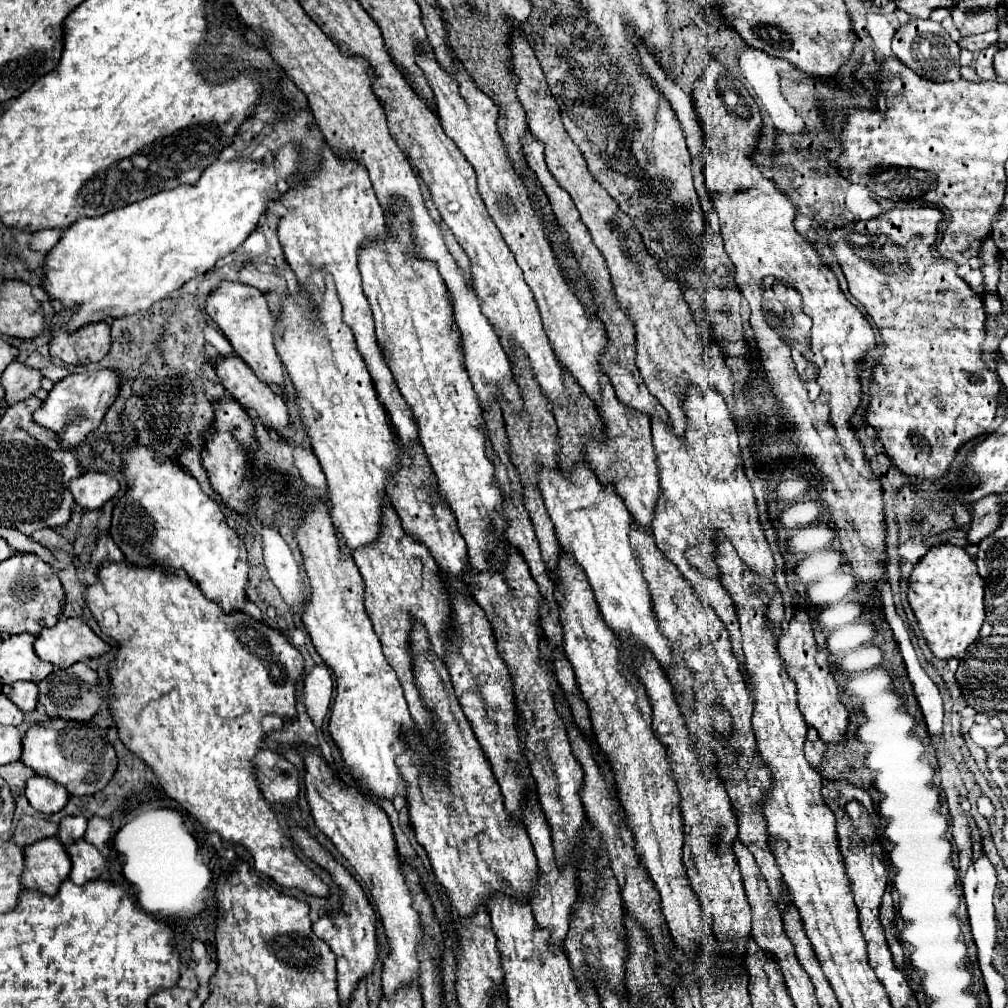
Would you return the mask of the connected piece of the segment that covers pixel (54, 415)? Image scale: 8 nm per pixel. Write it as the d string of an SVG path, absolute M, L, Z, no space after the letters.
M110 369L68 375L54 385L44 405L34 413L34 421L42 427L52 429L62 439L62 445L72 449L84 439L84 435L88 435L96 425L100 425L104 413L116 401L116 383L120 383L120 379L116 379L116 373Z

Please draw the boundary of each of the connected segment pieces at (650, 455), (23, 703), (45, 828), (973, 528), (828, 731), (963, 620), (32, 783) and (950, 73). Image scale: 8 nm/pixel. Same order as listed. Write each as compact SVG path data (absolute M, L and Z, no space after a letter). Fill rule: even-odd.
M608 377L602 379L602 413L604 413L604 445L596 441L596 445L588 447L586 457L592 467L592 471L598 475L600 483L612 483L616 493L624 499L628 511L632 513L634 521L638 527L644 531L652 531L652 519L654 519L654 509L656 509L656 499L660 497L660 473L654 457L654 445L652 445L652 435L650 435L650 417L638 415L636 411L630 411L624 407L614 393L614 387Z
M12 683L4 685L2 693L14 701L22 711L34 711L38 705L38 685L34 683Z
M24 815L14 831L14 843L20 847L28 847L40 839L46 837L58 837L58 825L52 821L46 821L42 817L28 817Z
M986 495L972 503L972 523L968 527L968 541L980 543L980 539L992 535L994 527L1000 523L1000 511L1004 511L1004 503L1000 495Z
M794 609L794 615L788 627L784 629L784 635L780 635L778 651L780 651L780 657L784 659L784 667L788 667L788 675L798 687L798 705L806 723L818 731L822 741L840 743L848 729L850 711L842 703L842 691L832 673L828 649L820 645L814 637L814 621L808 609Z
M940 543L914 567L908 587L908 601L918 619L924 639L932 653L940 659L956 657L966 651L976 639L984 623L984 581L976 571L976 561L964 547L954 543Z
M34 775L32 779L28 779L26 797L36 811L48 813L48 815L62 811L70 799L64 785L40 775Z
M912 19L908 25L900 27L892 39L892 53L906 67L916 71L916 75L928 81L956 81L960 79L960 47L950 39L950 35L930 19Z

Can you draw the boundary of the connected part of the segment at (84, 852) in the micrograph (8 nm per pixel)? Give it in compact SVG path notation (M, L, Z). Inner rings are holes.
M80 839L66 849L72 859L72 871L70 871L72 883L84 885L86 881L94 881L102 875L102 871L106 867L106 859L102 857L102 853L96 847L92 847L84 839Z

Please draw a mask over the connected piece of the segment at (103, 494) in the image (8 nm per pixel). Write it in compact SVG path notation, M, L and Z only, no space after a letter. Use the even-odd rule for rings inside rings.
M86 471L84 475L70 481L70 491L76 503L88 511L100 509L106 501L110 501L118 493L120 485L114 477L106 473Z

